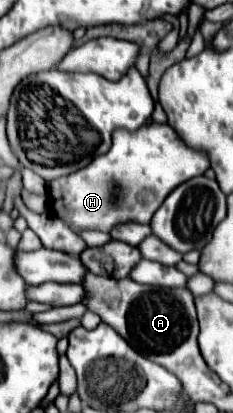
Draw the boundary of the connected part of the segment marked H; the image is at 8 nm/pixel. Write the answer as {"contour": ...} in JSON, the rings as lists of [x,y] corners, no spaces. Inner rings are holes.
{"contour":[[[148,123],[148,125],[142,125],[136,133],[128,133],[126,129],[116,129],[116,133],[112,133],[112,147],[108,153],[96,157],[84,169],[78,169],[76,173],[70,173],[70,175],[60,177],[50,183],[52,211],[54,211],[54,201],[58,199],[64,207],[64,211],[54,211],[54,213],[74,233],[82,233],[82,231],[110,233],[114,227],[118,227],[122,223],[130,223],[130,221],[150,223],[152,215],[162,205],[164,197],[168,197],[168,193],[172,189],[176,189],[176,185],[180,185],[180,181],[188,181],[188,177],[196,177],[196,175],[204,173],[208,167],[210,167],[208,155],[204,151],[188,147],[170,125]]]}

